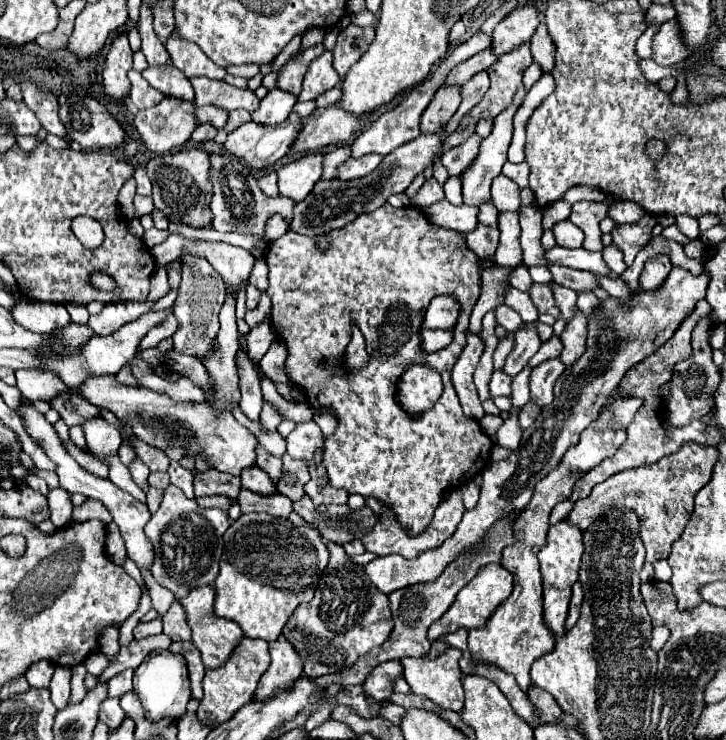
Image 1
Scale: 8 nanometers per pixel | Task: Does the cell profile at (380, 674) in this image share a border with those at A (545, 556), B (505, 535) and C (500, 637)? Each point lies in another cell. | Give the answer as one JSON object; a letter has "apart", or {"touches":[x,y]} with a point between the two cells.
{"A":"apart","B":{"touches":[377,665]},"C":"apart"}

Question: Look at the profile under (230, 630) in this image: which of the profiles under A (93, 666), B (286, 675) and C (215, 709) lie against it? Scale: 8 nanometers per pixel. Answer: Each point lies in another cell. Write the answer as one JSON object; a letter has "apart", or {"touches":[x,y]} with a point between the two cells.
{"A":"apart","B":"apart","C":{"touches":[227,657]}}

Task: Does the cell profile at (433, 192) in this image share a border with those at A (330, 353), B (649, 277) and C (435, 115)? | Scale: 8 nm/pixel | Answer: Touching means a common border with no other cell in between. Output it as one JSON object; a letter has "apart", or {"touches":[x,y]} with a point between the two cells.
{"A":{"touches":[417,206]},"B":"apart","C":"apart"}

